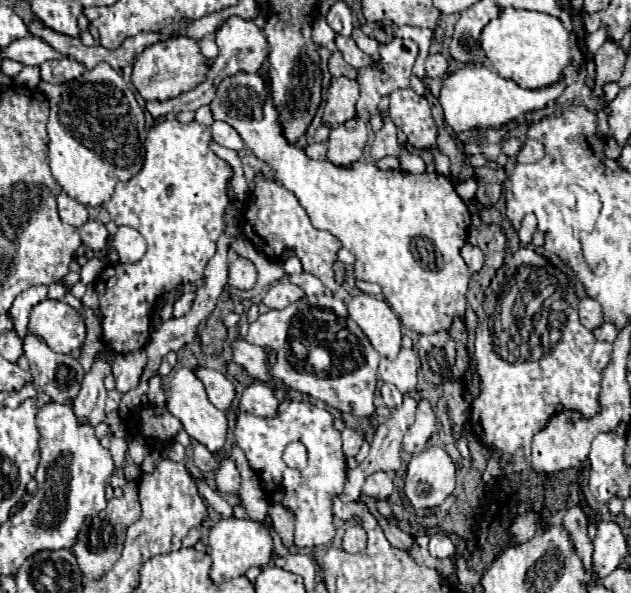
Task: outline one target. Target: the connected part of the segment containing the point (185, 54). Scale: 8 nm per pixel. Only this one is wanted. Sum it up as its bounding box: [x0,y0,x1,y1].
[132,37,212,101]

